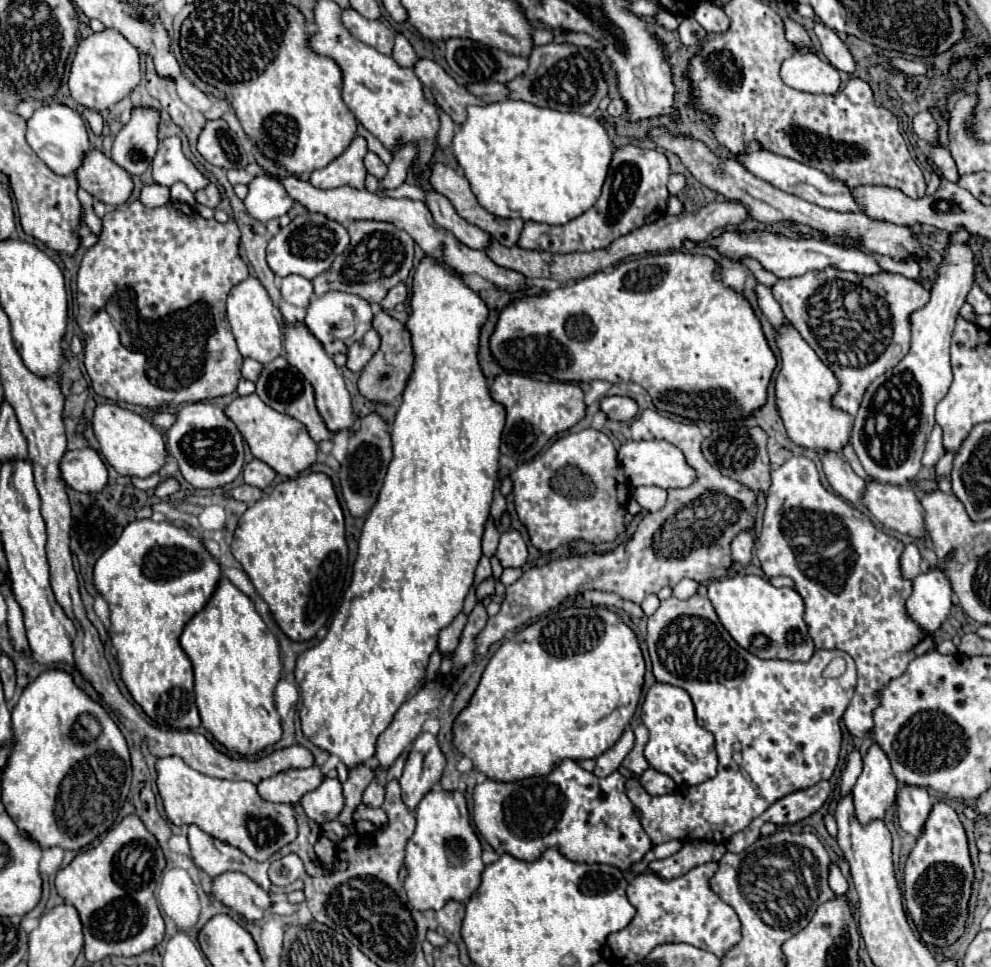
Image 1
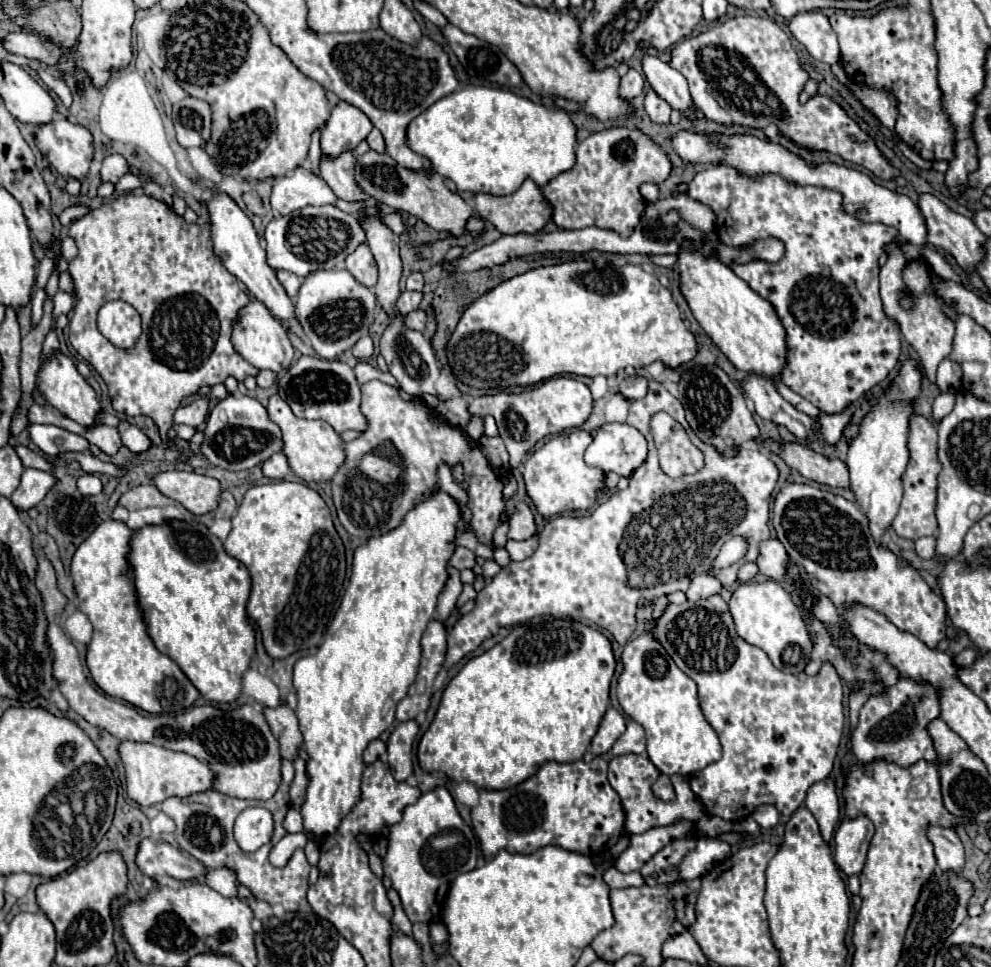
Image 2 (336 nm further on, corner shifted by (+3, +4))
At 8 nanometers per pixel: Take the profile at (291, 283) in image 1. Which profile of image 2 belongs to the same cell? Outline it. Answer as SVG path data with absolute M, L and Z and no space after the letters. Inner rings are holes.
M279 270L279 272L277 272L277 278L279 278L279 282L283 284L283 288L287 290L289 298L295 300L295 296L297 296L297 292L299 292L299 288L301 288L301 278L295 276L293 272L285 272L285 270Z

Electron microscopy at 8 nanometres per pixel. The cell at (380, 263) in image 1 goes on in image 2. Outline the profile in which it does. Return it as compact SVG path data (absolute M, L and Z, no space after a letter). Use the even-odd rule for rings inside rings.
M365 242L353 254L349 254L349 258L345 260L345 270L351 272L353 278L357 278L357 282L361 282L363 286L367 286L367 288L375 286L377 262Z

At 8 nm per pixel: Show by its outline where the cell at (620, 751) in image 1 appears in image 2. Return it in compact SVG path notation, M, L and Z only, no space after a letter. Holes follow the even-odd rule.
M609 708L607 714L603 716L599 730L591 742L591 752L595 756L603 756L605 752L611 750L613 742L625 732L625 718L621 716L621 712L617 712L615 708Z

